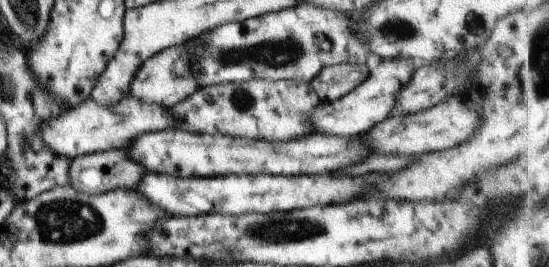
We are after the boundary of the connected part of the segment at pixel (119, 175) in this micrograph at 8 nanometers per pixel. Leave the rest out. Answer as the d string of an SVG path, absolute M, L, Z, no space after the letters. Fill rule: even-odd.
M115 149L105 150L105 152L93 152L93 154L73 158L69 178L71 178L73 190L85 192L85 194L101 194L101 192L111 192L113 188L135 188L145 172L143 166L139 166L137 162L127 158L125 150Z

